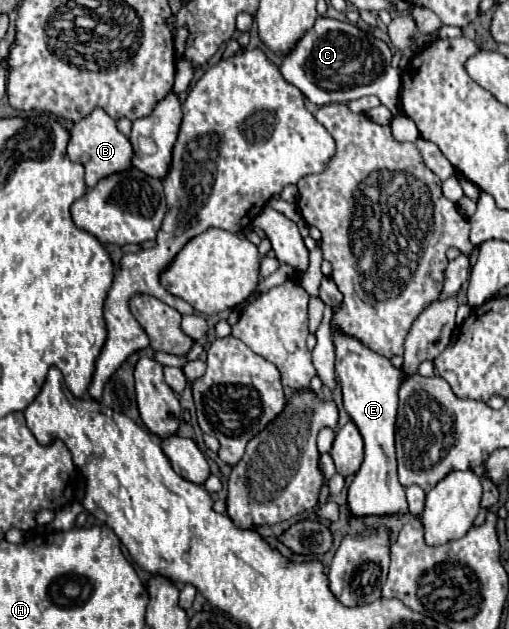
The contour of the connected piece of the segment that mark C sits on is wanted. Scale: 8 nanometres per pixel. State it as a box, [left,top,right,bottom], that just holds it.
[279,16,401,116]

